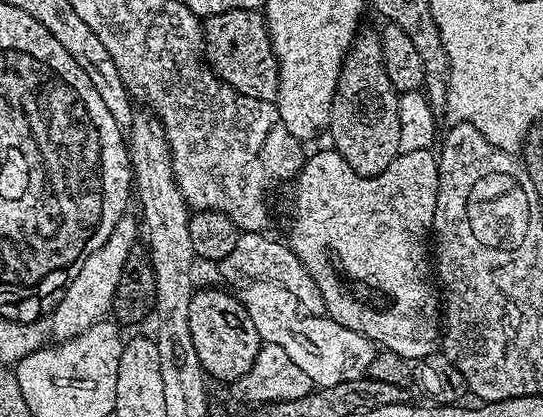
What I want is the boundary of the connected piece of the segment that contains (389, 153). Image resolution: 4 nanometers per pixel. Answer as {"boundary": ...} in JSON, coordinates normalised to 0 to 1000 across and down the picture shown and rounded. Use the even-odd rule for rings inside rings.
{"boundary":[[[674,70],[656,79],[654,101],[632,146],[621,218],[613,228],[606,331],[613,355],[632,374],[635,391],[643,391],[643,400],[650,400],[650,410],[657,410],[657,420],[692,424],[737,369],[735,225],[724,199],[716,199],[716,180],[709,180],[698,79]]]}

